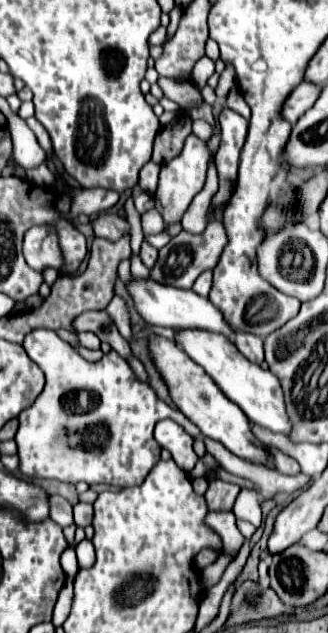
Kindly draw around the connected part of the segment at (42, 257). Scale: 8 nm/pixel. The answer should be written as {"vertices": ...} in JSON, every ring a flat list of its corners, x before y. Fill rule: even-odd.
{"vertices":[[34,226,24,236,24,258,30,268,44,272,46,268,60,268,62,254,54,228]]}

